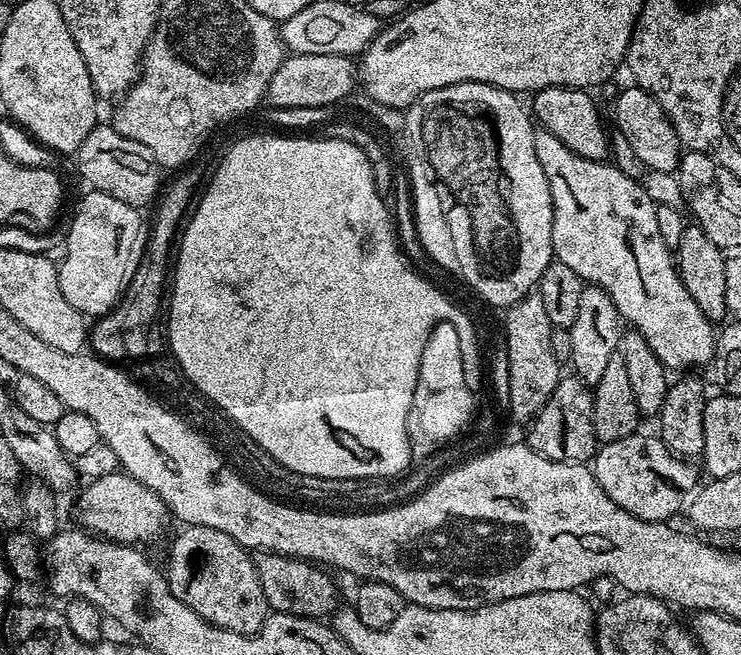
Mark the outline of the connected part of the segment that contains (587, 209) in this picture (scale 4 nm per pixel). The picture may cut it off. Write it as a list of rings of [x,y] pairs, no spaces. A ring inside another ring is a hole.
[[[543,130],[534,131],[534,154],[538,158],[538,162],[542,162],[542,174],[546,174],[546,182],[550,182],[553,257],[562,262],[566,262],[566,266],[570,266],[570,270],[574,270],[574,274],[578,274],[583,278],[585,285],[597,284],[614,302],[621,321],[623,321],[625,325],[631,326],[638,334],[642,334],[642,338],[646,338],[650,350],[654,350],[654,354],[658,354],[658,358],[664,363],[665,368],[669,370],[675,370],[675,368],[684,368],[680,370],[696,370],[699,364],[704,364],[704,366],[711,365],[712,355],[716,349],[717,329],[714,327],[713,321],[704,317],[704,312],[698,306],[698,302],[694,302],[694,298],[690,298],[690,293],[686,291],[686,286],[682,282],[680,272],[676,268],[673,253],[667,244],[663,242],[662,236],[659,234],[657,215],[655,213],[657,204],[647,197],[643,183],[634,178],[627,177],[626,174],[616,168],[616,165],[612,162],[582,158],[574,150],[562,146],[562,142],[558,142],[558,138],[554,138],[554,134]]]

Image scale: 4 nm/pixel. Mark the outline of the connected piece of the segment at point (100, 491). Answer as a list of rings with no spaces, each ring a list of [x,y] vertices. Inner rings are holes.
[[[125,472],[103,475],[102,478],[89,481],[84,487],[78,500],[78,514],[83,522],[81,525],[93,535],[113,543],[129,546],[143,544],[154,537],[170,518],[164,501]]]

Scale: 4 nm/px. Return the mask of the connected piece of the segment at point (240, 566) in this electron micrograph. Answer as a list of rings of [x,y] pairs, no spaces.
[[[189,524],[179,530],[181,532],[168,552],[166,567],[168,585],[174,598],[186,602],[190,610],[219,628],[255,634],[264,625],[270,609],[262,594],[262,582],[258,582],[256,565],[249,549],[222,534],[222,530],[210,530],[210,526]]]

